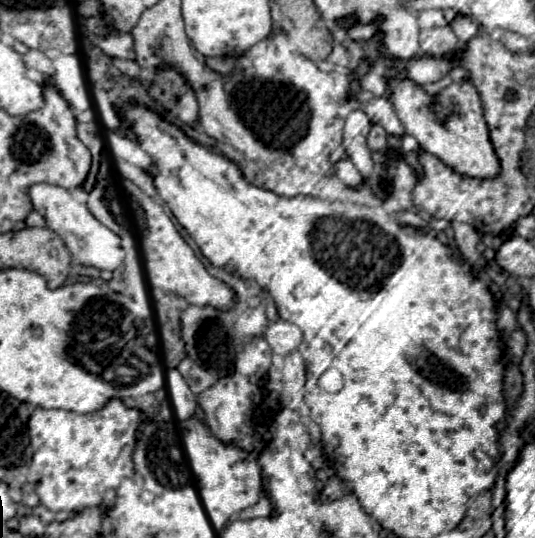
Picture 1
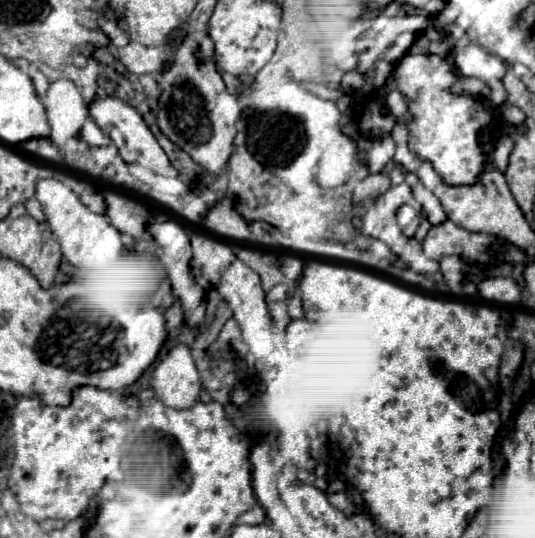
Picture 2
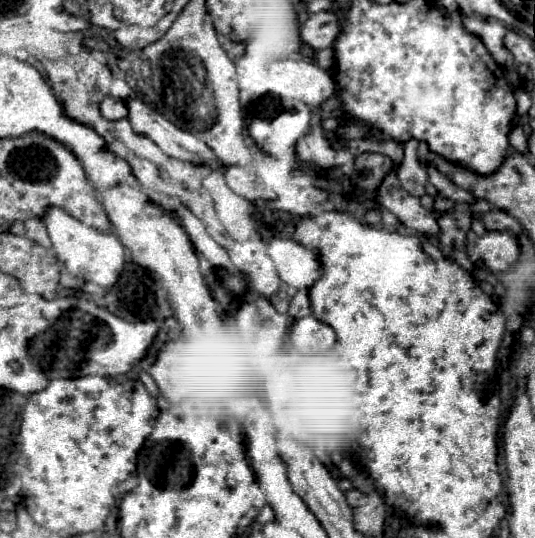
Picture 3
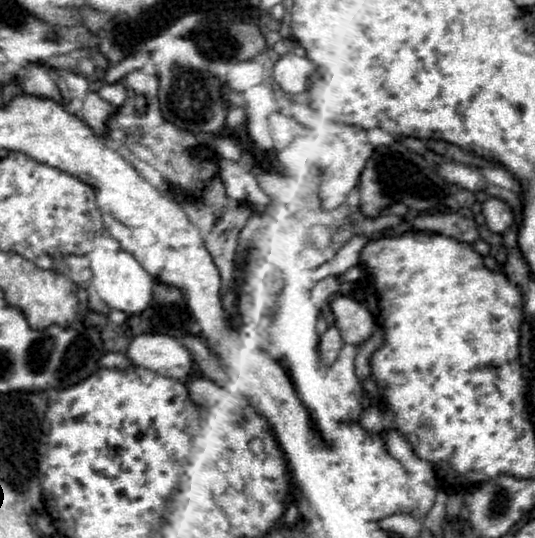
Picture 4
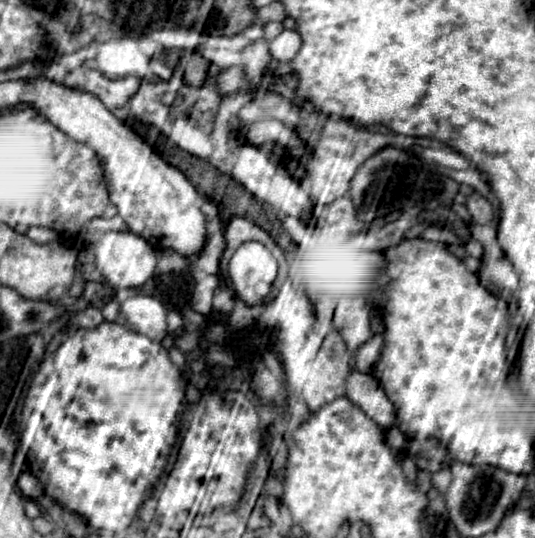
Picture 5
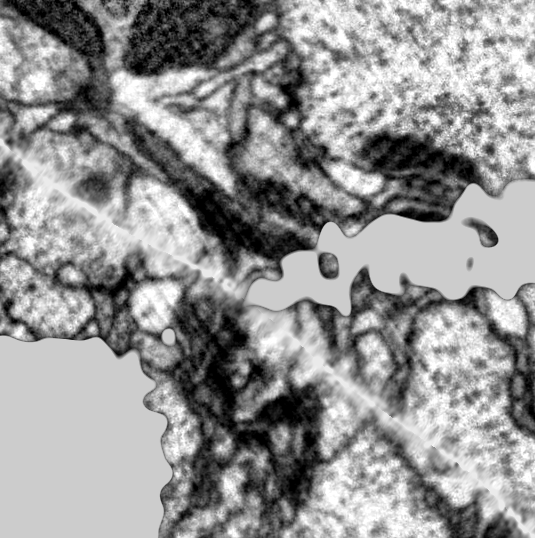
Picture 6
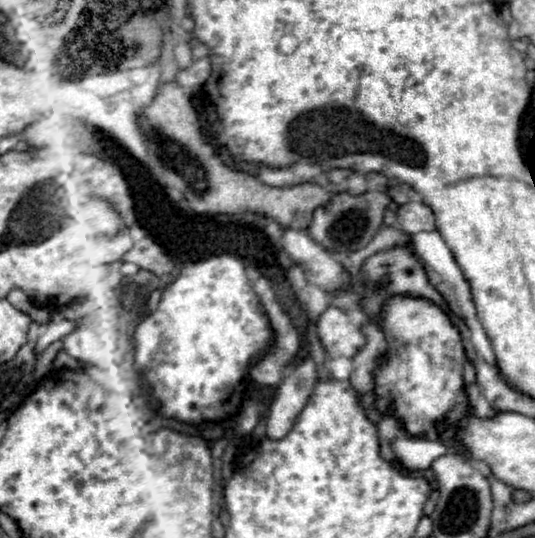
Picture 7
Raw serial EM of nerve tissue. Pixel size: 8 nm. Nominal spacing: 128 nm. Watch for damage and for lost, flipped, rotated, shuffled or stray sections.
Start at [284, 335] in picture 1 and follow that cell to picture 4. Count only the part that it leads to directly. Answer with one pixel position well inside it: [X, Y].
[356, 323]

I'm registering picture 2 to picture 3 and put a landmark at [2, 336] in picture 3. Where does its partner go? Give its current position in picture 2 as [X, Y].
[0, 329]

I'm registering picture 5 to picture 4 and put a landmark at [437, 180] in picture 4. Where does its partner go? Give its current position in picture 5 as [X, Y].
[434, 171]

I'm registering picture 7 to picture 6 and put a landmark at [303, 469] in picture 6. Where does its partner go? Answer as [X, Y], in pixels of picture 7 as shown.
[254, 449]

